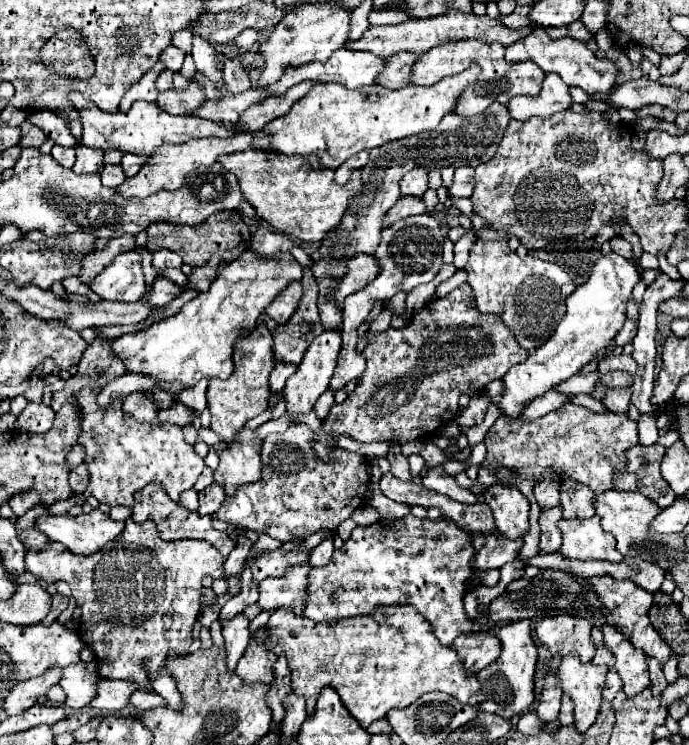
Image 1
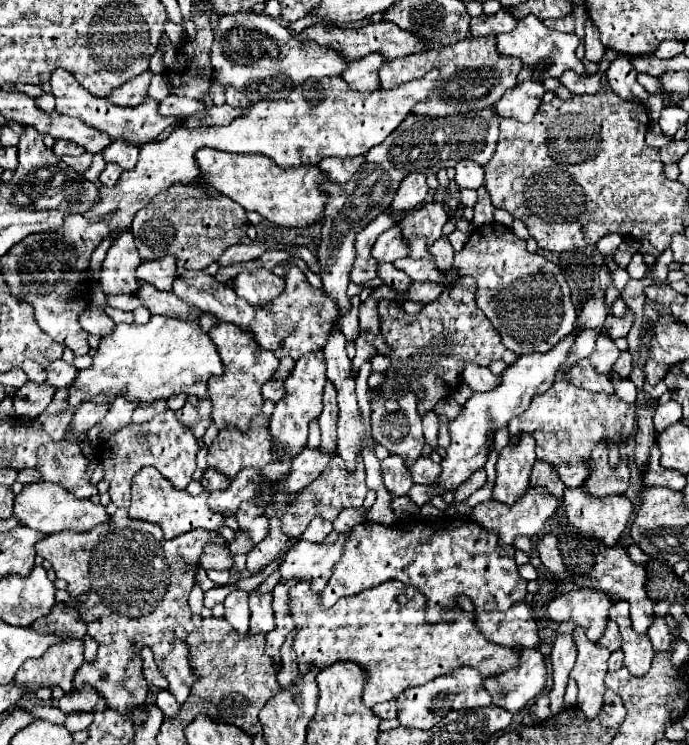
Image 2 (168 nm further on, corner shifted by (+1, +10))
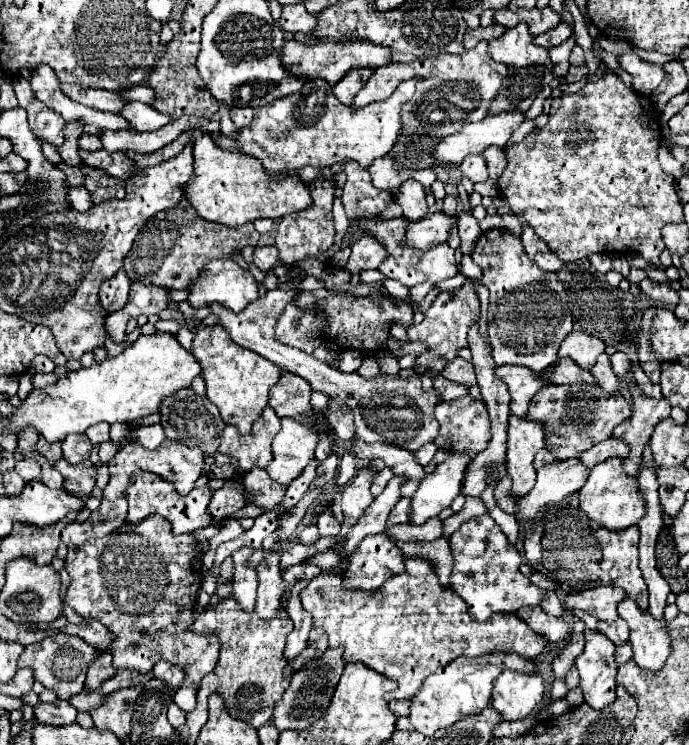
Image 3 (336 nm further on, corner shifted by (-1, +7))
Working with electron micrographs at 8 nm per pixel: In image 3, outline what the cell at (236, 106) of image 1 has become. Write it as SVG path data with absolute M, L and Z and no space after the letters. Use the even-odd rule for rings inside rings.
M133 102L127 106L127 110L123 110L121 114L127 116L129 124L133 124L133 130L157 130L163 124L169 124L173 120L171 114L167 112L159 112L147 104L141 102Z

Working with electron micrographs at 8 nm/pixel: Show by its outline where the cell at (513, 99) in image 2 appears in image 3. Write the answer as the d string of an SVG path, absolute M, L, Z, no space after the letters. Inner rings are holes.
M507 110L495 116L487 116L481 122L465 124L465 128L453 136L443 138L443 144L435 148L435 156L441 162L461 164L469 154L479 154L487 146L503 146L507 138L525 122L523 110Z

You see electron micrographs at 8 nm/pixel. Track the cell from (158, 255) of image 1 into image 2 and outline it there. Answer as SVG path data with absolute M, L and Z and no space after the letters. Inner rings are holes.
M167 255L163 259L147 261L139 265L137 281L139 281L139 289L143 283L149 283L159 291L171 291L171 285L175 281L175 257Z

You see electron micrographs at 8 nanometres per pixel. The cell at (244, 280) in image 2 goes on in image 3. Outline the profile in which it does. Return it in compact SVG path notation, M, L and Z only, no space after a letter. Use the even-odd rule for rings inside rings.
M213 260L213 262L207 264L207 268L201 270L199 278L193 280L193 284L189 286L189 290L191 290L189 302L191 302L193 308L201 308L209 302L219 302L233 312L241 312L243 308L247 308L251 302L257 300L259 286L261 284L247 270L243 270L237 262L233 262L233 260Z

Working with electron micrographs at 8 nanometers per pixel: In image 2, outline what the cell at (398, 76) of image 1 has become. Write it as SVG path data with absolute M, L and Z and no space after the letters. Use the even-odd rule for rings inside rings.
M371 53L363 59L355 59L347 65L347 73L343 73L343 81L349 89L355 91L377 91L379 89L379 67L383 65L383 57L379 53Z

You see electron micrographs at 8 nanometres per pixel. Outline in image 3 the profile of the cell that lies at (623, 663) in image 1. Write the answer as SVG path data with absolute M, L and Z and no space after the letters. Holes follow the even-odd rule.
M631 598L621 600L619 616L629 624L633 662L641 670L661 670L669 656L669 636L665 624L655 620L649 612L641 612Z

